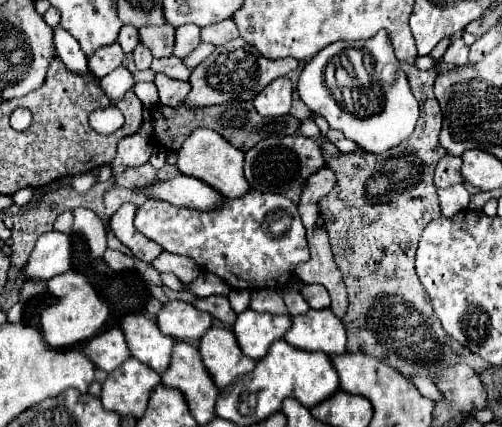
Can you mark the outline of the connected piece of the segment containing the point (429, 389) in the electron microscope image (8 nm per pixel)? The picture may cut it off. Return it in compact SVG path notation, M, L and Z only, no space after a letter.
M412 376L412 380L414 380L416 388L418 388L426 398L430 398L430 400L434 400L434 402L438 402L438 400L442 398L442 394L438 392L438 388L432 384L432 380L422 378L422 376Z

